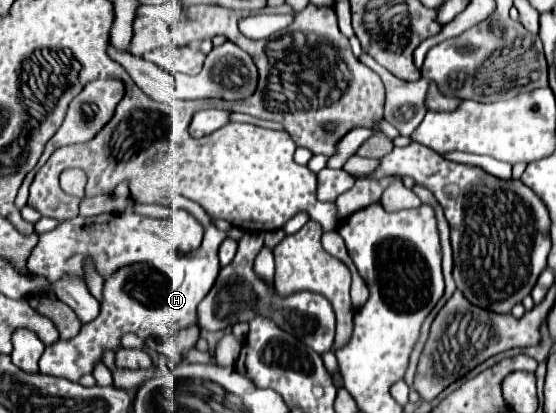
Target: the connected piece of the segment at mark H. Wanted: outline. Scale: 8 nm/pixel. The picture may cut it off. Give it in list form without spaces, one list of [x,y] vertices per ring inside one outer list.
[[[182,198],[180,208],[192,212],[204,226],[202,246],[198,250],[182,254],[178,258],[178,266],[174,266],[174,272],[170,272],[170,276],[158,272],[150,264],[122,266],[120,270],[116,270],[116,274],[110,274],[104,280],[100,314],[92,322],[84,324],[78,336],[62,342],[58,340],[52,346],[46,346],[40,358],[40,372],[78,382],[84,374],[92,374],[94,366],[102,362],[106,350],[118,350],[122,336],[128,332],[140,338],[170,338],[176,336],[182,328],[198,324],[198,304],[210,292],[220,272],[218,246],[222,244],[224,235],[225,238],[230,237],[239,241],[245,231],[236,227],[232,227],[226,233],[218,230],[214,226],[212,216],[208,216],[208,212],[204,212],[204,208],[192,200]]]

